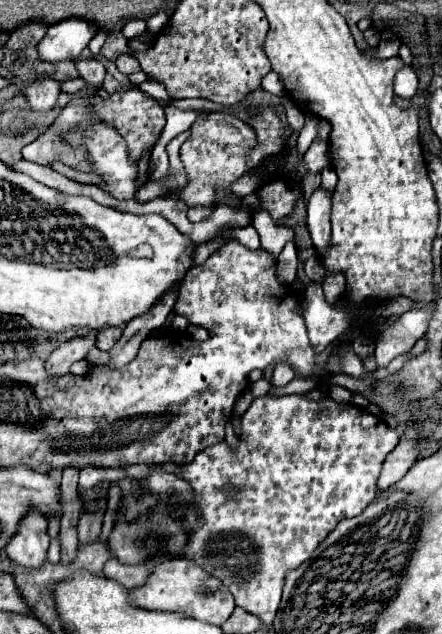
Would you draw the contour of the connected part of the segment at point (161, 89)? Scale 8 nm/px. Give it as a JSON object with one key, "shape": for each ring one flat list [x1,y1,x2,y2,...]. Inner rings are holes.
{"shape":[[146,80,139,86,146,94,154,97,162,106,171,101,167,89,159,82]]}

